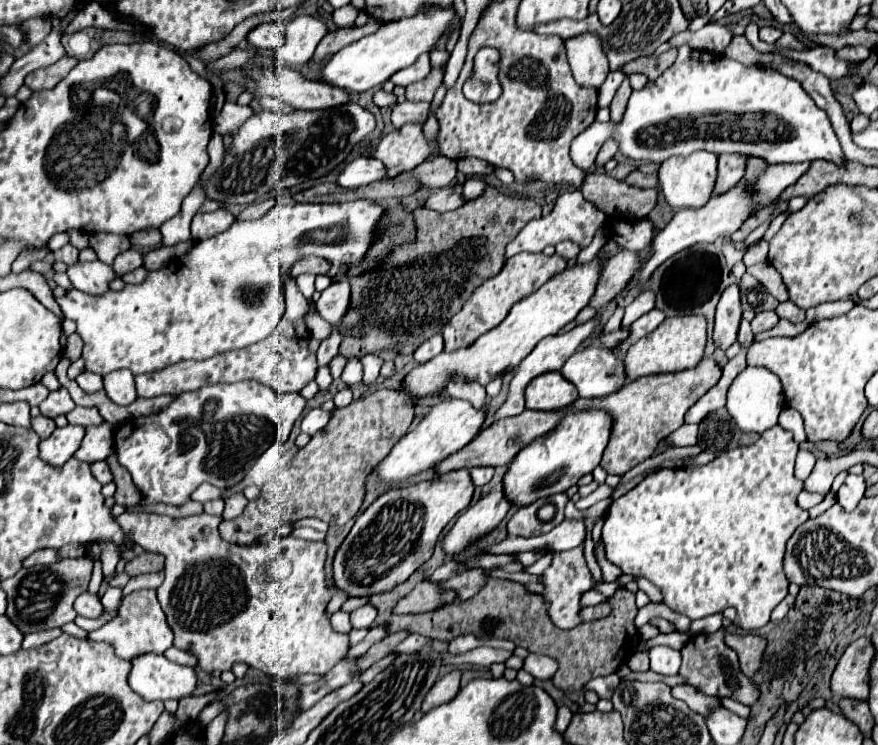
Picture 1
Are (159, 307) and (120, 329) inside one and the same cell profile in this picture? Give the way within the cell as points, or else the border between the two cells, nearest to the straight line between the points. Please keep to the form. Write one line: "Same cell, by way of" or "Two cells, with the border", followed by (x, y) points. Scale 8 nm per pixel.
Same cell, by way of (121, 326)

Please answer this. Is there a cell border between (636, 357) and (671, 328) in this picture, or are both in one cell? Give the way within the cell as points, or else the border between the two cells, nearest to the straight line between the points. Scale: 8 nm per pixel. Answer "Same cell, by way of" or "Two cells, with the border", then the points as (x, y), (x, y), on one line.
Same cell, by way of (670, 344)

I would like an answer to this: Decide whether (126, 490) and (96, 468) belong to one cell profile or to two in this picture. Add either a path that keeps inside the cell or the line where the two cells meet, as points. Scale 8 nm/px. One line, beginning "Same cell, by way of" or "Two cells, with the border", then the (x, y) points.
Two cells, with the border (106, 460), (106, 463), (110, 466), (110, 471), (113, 475), (113, 482)

